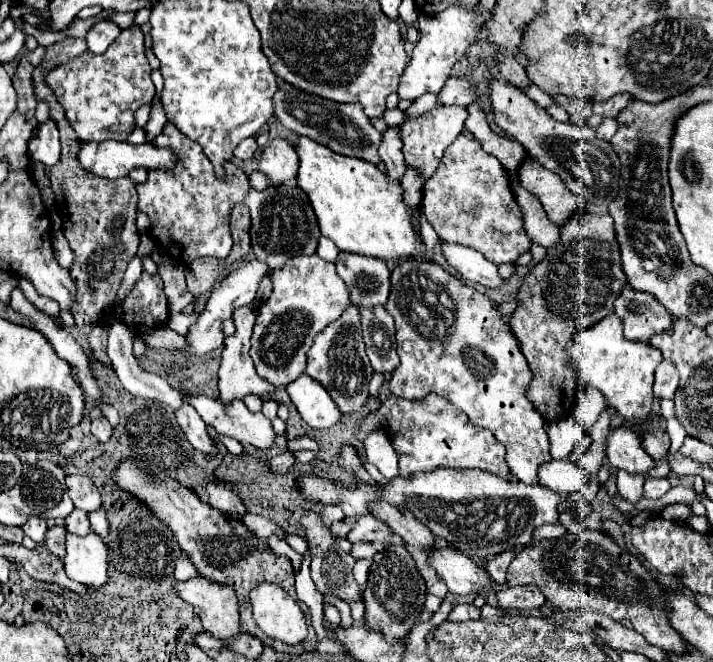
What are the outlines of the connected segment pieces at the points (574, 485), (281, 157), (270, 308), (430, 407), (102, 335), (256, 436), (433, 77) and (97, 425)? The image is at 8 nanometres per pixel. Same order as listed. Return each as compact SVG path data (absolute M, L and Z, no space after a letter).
M550 460L538 470L538 478L554 492L578 492L588 484L588 472L570 460Z
M274 138L262 150L260 172L264 172L270 178L272 186L280 186L282 182L294 178L296 170L298 170L298 154L288 140Z
M318 254L296 256L282 270L272 272L272 296L260 304L250 356L256 372L274 386L288 386L306 368L306 352L314 336L334 322L346 306L350 306L348 288L336 274L332 262L322 260Z
M430 394L424 400L406 400L398 396L388 396L376 412L372 412L362 426L358 428L356 436L366 438L374 428L386 431L392 440L398 460L400 460L400 474L408 476L414 472L430 472L434 468L480 468L494 472L502 478L510 478L508 464L504 460L506 450L490 430L472 426L462 412L450 406L444 398Z
M100 324L96 326L92 332L90 332L90 346L94 350L94 356L104 364L104 366L110 366L110 360L106 356L106 338L108 338L108 330L104 328L106 324Z
M192 396L188 402L196 408L206 424L224 436L236 438L240 444L270 448L276 440L270 420L262 412L250 412L242 400L234 400L232 404L224 406L216 398Z
M482 4L476 6L452 6L438 14L422 14L418 18L420 40L412 52L412 58L400 78L398 96L406 100L416 100L426 92L440 92L444 82L450 78L450 70L454 62L478 40L484 30L488 16L484 14Z
M98 418L92 420L92 434L100 440L100 442L108 442L112 436L112 424L106 418Z

